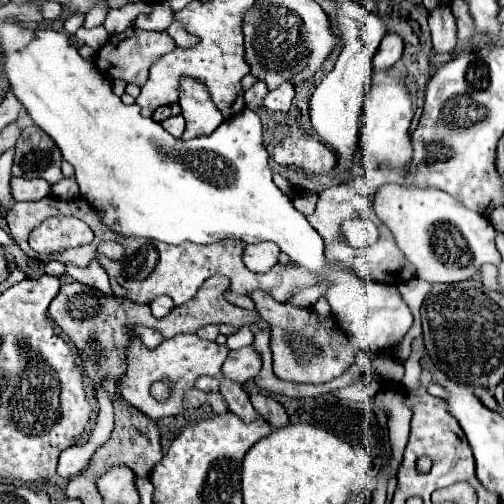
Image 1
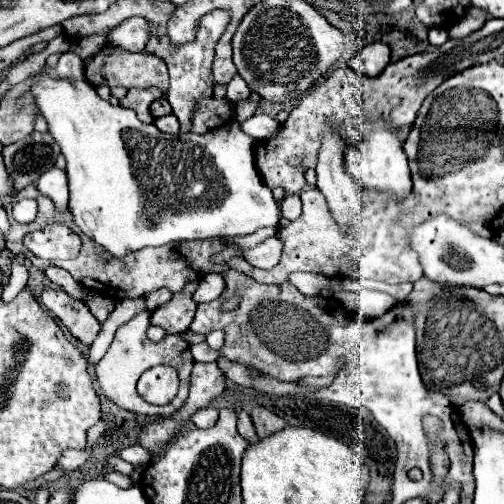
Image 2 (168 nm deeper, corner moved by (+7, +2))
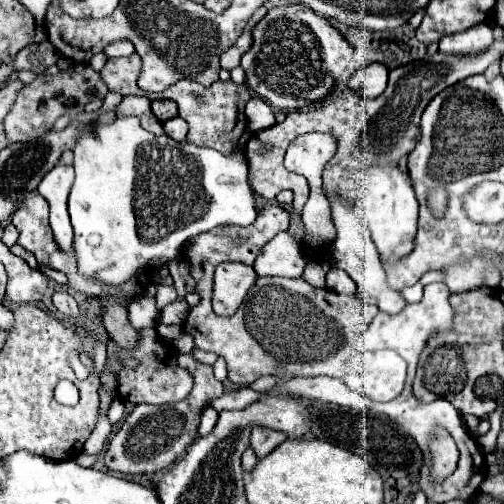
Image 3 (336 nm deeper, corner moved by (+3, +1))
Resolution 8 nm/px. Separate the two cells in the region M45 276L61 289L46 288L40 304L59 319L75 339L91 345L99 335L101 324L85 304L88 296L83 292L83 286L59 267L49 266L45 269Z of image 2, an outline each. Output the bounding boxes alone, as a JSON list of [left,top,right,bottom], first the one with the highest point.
[[45,266,88,302],[41,289,101,345]]

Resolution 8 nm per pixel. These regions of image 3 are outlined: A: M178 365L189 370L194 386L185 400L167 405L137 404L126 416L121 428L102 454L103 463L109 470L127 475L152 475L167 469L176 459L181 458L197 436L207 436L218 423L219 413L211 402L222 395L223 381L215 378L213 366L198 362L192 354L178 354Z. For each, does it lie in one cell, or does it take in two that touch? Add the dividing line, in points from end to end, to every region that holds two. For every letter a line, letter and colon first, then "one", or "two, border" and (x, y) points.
A: two, border (209, 406), (200, 414), (197, 430), (199, 434)

